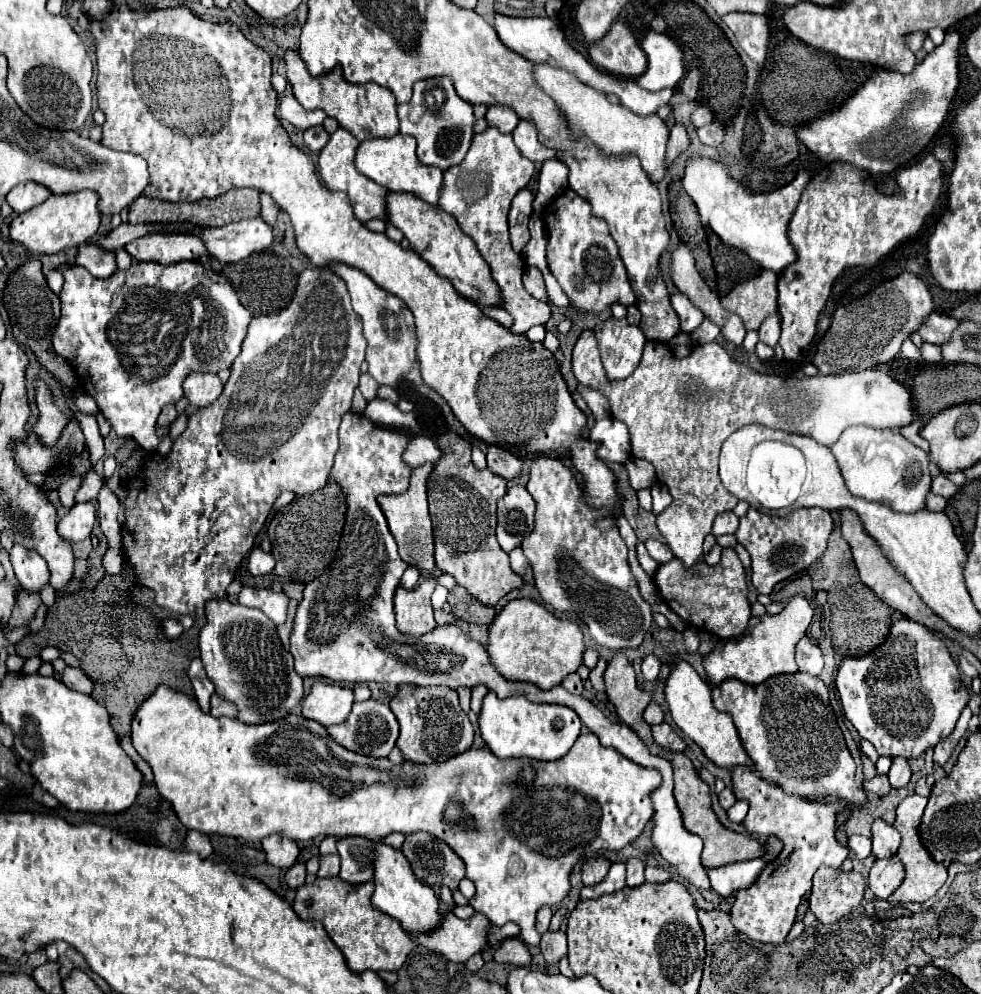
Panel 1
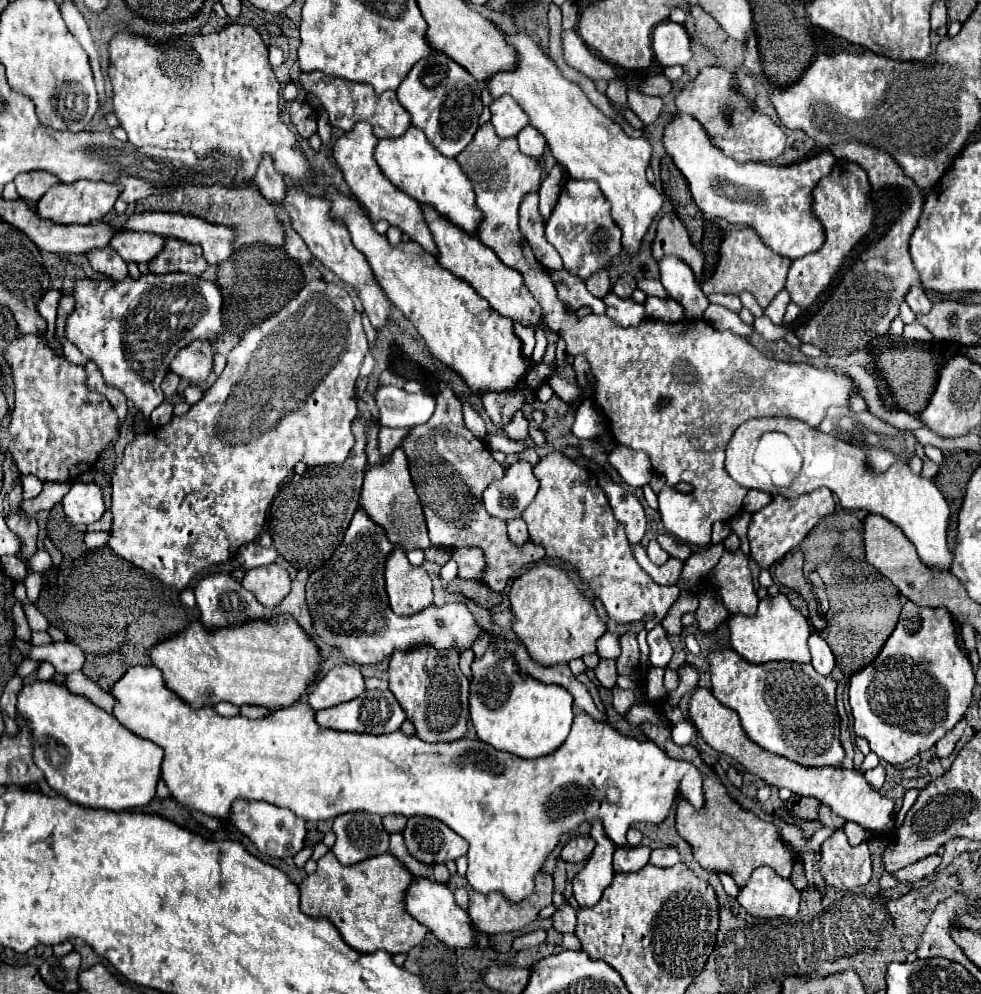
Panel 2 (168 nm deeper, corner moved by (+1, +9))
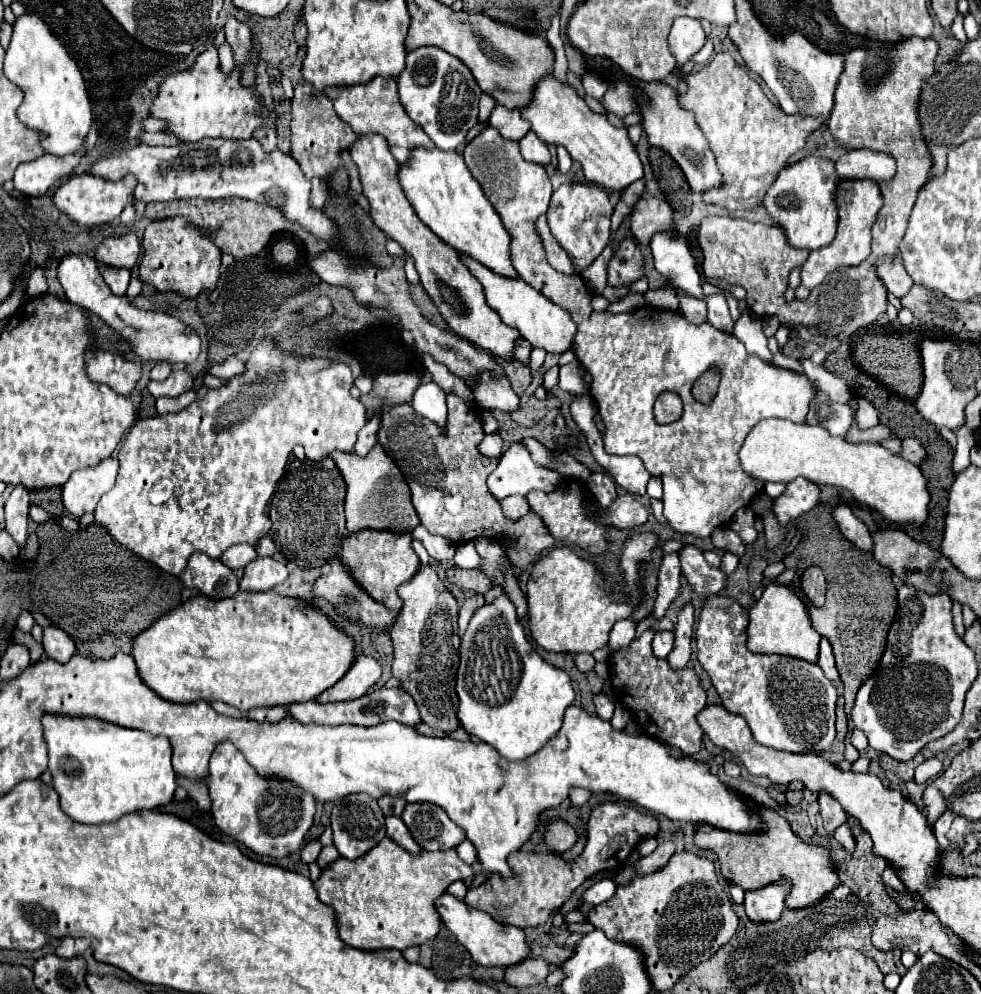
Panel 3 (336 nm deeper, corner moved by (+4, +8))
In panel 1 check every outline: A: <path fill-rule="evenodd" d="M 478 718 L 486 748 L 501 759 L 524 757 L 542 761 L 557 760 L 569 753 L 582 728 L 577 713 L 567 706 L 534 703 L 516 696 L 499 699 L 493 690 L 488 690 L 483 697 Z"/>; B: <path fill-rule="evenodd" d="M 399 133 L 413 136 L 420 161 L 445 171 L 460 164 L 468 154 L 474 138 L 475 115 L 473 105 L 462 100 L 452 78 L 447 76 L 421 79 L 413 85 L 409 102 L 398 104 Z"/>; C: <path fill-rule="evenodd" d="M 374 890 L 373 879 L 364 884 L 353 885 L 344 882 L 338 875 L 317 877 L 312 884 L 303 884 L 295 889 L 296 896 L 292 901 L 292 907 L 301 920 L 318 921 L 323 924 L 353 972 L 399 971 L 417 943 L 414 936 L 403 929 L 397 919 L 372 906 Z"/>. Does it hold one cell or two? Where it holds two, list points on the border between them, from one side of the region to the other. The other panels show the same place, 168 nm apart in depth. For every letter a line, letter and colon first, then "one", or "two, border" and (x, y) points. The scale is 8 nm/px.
A: one
B: one
C: one

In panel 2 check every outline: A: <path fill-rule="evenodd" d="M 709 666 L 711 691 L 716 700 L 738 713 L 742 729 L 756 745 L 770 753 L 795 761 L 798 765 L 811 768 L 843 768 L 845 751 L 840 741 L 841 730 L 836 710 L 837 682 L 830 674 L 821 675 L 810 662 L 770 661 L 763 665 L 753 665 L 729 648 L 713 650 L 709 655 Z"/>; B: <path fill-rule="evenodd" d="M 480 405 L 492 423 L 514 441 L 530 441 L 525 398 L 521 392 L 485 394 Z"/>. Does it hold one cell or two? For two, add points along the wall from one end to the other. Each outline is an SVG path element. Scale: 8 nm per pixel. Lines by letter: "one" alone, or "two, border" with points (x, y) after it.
A: one
B: two, border (523, 410), (519, 409), (503, 430)

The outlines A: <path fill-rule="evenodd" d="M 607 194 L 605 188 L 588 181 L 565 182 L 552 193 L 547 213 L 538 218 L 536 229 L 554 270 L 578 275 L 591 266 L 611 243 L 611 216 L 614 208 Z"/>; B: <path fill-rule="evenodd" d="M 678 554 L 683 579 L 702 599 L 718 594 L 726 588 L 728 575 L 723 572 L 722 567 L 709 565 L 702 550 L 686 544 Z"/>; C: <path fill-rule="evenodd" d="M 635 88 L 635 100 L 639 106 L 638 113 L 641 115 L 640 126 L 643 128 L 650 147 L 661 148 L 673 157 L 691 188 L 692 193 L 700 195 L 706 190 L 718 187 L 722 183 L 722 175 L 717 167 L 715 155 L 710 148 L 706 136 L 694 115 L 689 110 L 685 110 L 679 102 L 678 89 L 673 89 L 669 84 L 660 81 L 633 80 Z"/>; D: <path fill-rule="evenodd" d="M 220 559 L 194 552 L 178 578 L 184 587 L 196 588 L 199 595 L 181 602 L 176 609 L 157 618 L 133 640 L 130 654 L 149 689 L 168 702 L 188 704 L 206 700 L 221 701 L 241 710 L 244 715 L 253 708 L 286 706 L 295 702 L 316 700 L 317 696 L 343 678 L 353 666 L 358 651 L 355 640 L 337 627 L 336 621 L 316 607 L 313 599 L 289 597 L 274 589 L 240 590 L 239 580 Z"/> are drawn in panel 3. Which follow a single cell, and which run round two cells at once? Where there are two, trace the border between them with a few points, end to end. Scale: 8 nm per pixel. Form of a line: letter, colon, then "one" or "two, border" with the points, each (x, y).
A: two, border (546, 215), (545, 218), (550, 232), (565, 250), (578, 272)
B: one
C: one
D: two, border (239, 590), (231, 596), (220, 598), (200, 594)

